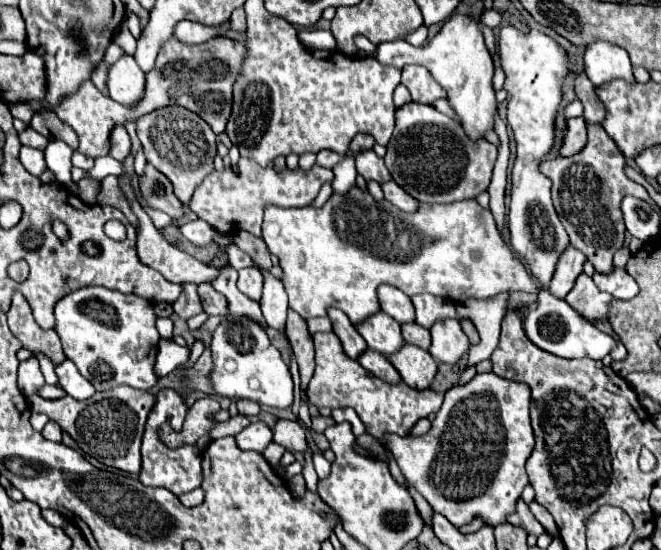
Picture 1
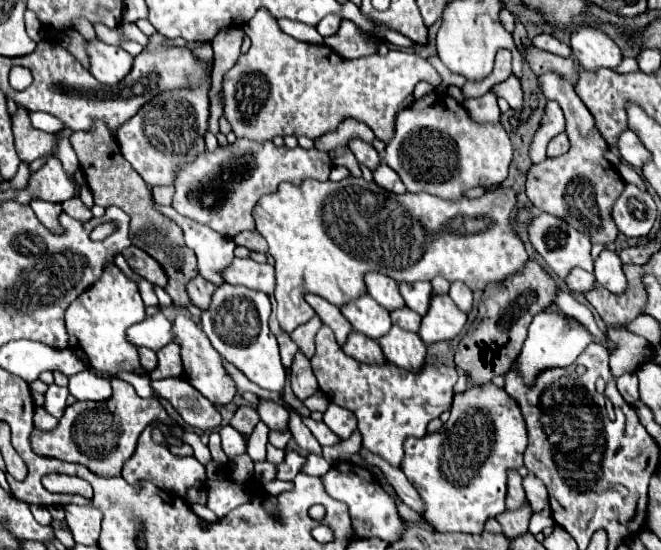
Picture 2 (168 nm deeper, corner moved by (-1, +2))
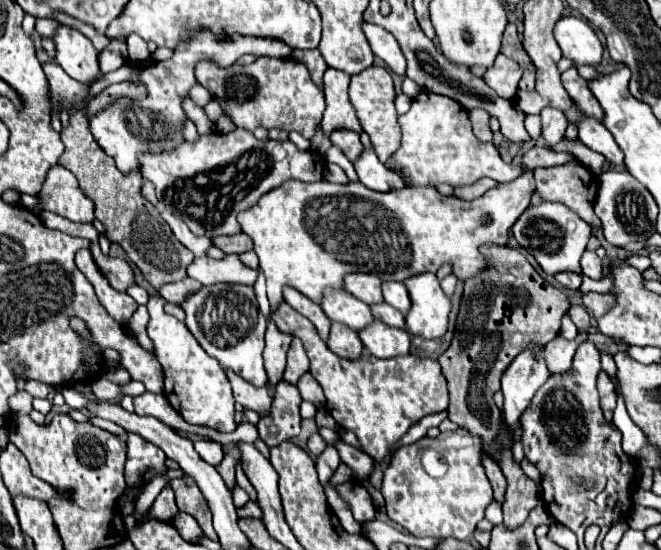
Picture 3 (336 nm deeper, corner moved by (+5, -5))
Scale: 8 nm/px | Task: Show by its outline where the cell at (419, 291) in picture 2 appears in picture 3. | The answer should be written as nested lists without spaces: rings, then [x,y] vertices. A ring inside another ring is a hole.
[[[382,282],[382,296],[390,306],[400,310],[402,314],[406,314],[410,310],[408,290],[402,282]]]

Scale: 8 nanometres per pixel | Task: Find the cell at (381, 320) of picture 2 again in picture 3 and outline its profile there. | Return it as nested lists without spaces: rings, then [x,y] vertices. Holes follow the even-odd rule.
[[[342,288],[324,290],[324,298],[322,298],[320,306],[330,320],[342,322],[356,332],[366,328],[374,320],[374,316],[370,314],[370,306],[360,302],[358,298],[354,298],[350,292],[346,292]]]

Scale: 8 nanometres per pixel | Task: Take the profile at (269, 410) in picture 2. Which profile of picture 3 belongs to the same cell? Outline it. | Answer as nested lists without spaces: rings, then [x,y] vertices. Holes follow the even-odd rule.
[[[230,368],[226,370],[226,374],[228,374],[228,380],[232,384],[232,392],[234,392],[236,402],[240,402],[244,408],[256,410],[258,414],[266,414],[266,410],[270,408],[270,402],[272,402],[268,388],[266,386],[262,386],[262,388],[252,386],[250,382],[246,382],[242,376],[238,376]]]

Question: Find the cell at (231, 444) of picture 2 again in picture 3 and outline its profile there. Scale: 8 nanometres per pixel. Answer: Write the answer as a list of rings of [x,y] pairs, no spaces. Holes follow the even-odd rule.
[[[198,440],[194,442],[196,446],[196,452],[200,454],[200,458],[204,462],[208,462],[210,466],[216,466],[222,462],[224,458],[224,452],[222,452],[222,446],[218,442],[212,442],[212,440]]]

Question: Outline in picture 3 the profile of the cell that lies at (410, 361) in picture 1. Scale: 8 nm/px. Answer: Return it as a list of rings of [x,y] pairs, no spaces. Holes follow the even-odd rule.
[[[380,320],[368,324],[358,336],[364,348],[376,358],[394,358],[410,352],[410,334],[400,328],[390,328]]]

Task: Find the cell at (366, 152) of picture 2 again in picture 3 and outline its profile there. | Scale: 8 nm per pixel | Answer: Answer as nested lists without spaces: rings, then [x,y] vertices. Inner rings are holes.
[[[344,128],[334,130],[334,132],[330,134],[330,140],[332,140],[334,146],[338,146],[338,148],[346,154],[346,158],[348,158],[350,162],[354,162],[354,160],[358,158],[358,154],[362,152],[362,148],[364,148],[362,142],[360,142],[360,136],[358,136],[356,132],[344,130]]]

